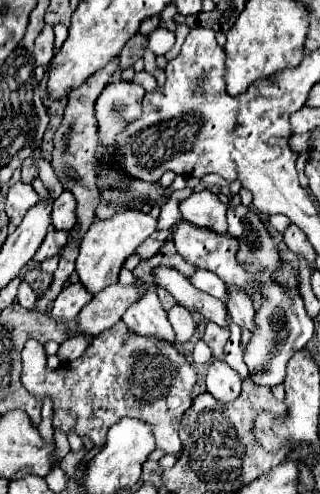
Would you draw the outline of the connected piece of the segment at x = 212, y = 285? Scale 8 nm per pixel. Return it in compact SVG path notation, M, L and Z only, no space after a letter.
M198 270L190 282L202 290L202 292L208 292L210 296L222 300L222 302L228 302L228 284L224 284L216 274L212 272L206 272L206 270Z

